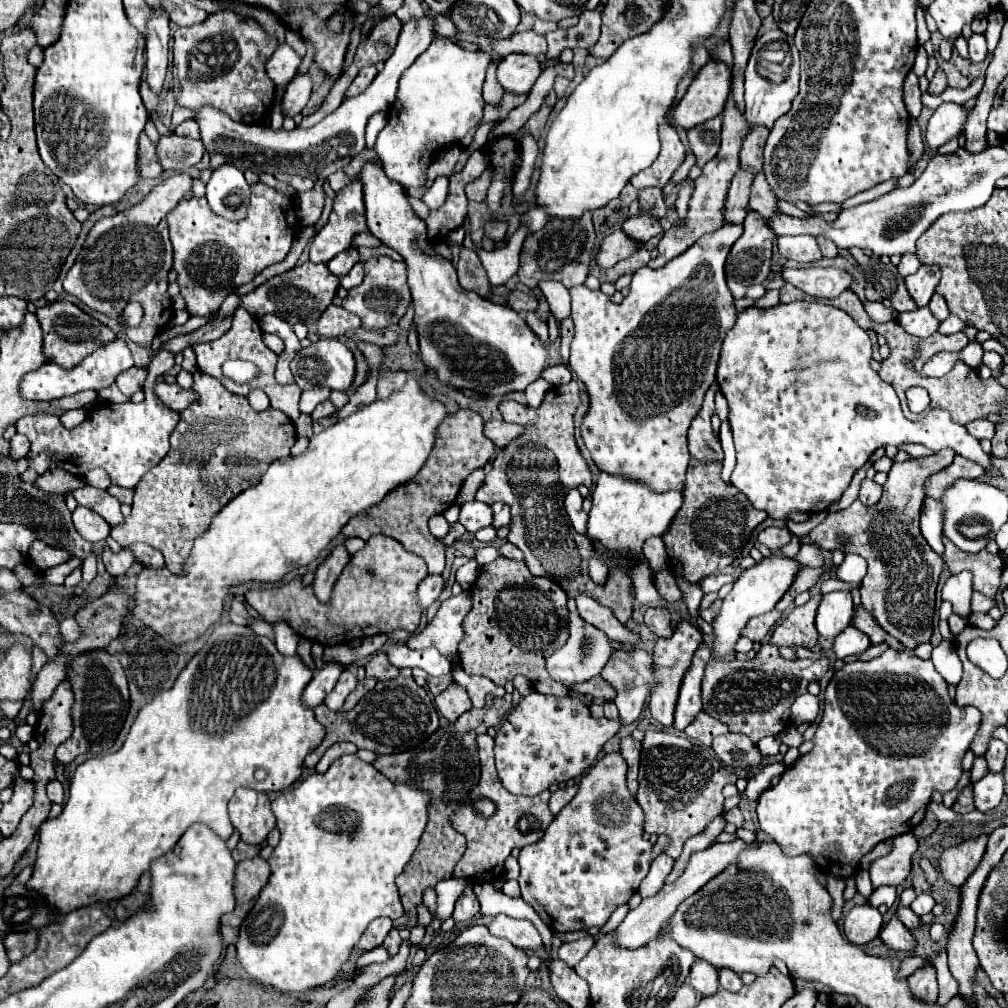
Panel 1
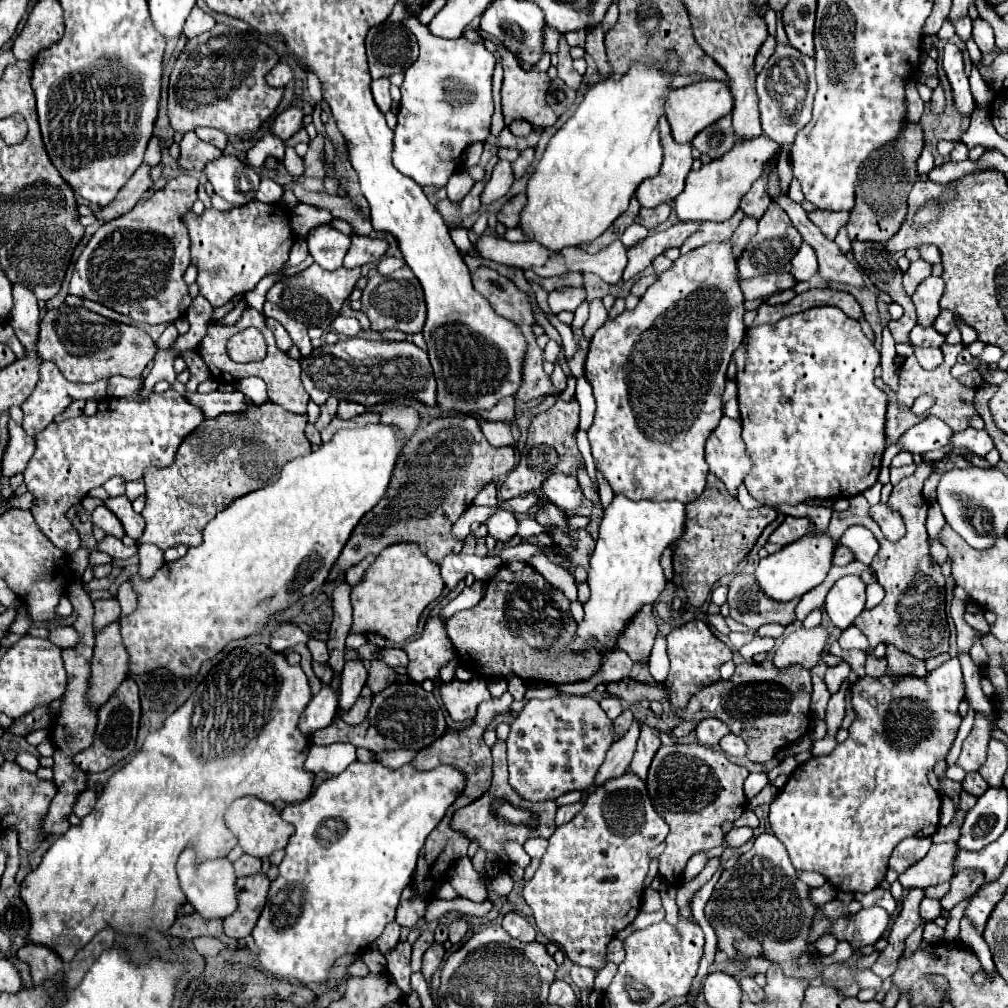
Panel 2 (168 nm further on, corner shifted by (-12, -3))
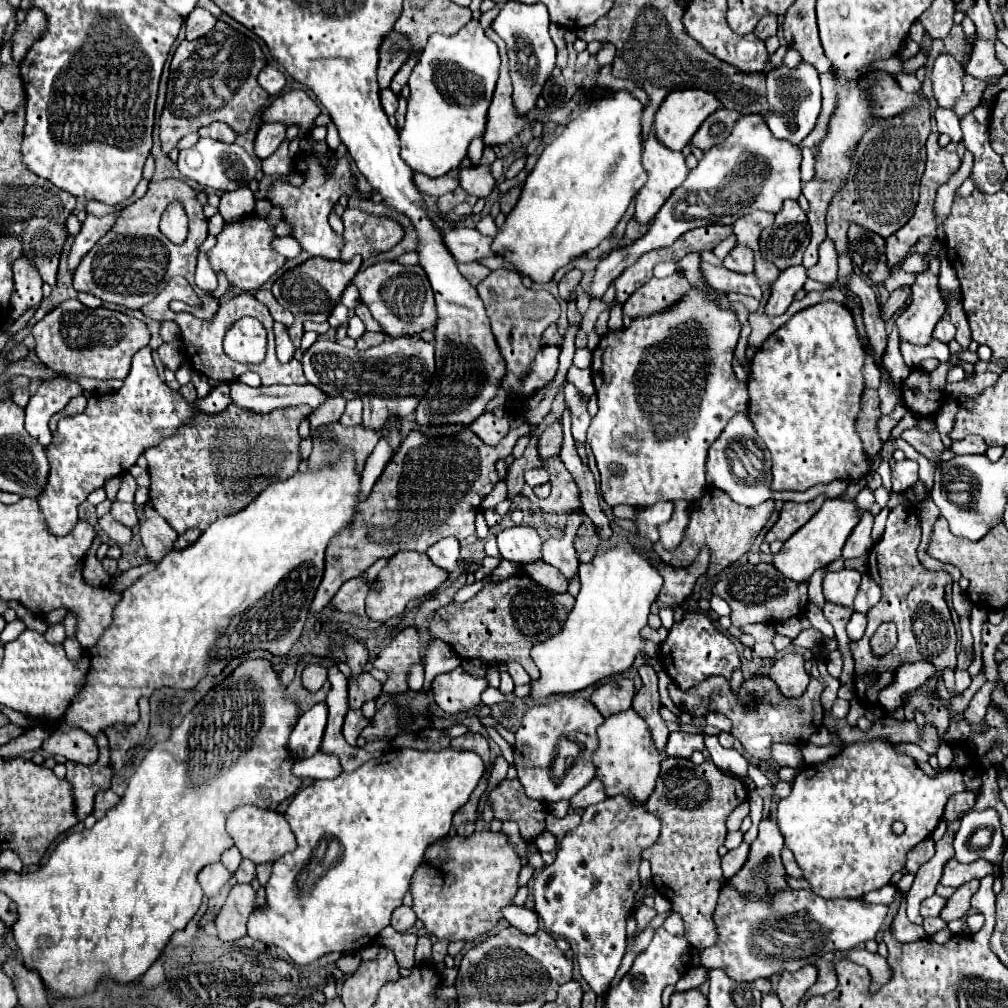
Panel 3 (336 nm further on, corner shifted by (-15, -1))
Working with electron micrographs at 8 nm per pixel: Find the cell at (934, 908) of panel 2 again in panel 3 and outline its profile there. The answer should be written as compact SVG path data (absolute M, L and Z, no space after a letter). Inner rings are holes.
M934 894L934 896L930 896L930 898L926 898L926 900L922 902L920 912L922 912L922 916L924 916L924 918L928 918L928 916L938 916L938 914L940 914L940 910L944 908L944 904L946 904L946 900L944 900L942 896Z

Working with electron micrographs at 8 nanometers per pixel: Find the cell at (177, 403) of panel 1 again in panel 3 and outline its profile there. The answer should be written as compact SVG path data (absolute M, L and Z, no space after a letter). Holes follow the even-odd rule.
M238 380L232 382L230 398L234 406L258 412L258 414L268 414L274 408L284 408L284 406L298 406L298 404L308 404L312 408L320 406L324 402L322 390L316 390L312 384L304 386L258 386L250 388Z

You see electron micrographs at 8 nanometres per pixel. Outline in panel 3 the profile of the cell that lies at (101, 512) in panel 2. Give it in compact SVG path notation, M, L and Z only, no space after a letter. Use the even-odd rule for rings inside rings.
M112 502L112 508L110 508L110 514L116 518L116 522L132 528L136 522L138 522L138 516L136 516L136 508L134 504L130 502Z

